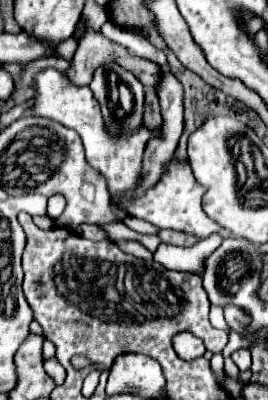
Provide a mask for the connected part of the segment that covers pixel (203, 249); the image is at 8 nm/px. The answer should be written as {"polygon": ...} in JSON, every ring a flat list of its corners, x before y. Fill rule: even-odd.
{"polygon":[[218,234,207,237,205,241,199,241,193,247,173,247,173,245,161,245,155,253,155,261,161,263,167,269,175,271,187,271,195,275,203,275,205,259,221,245,222,239]]}

